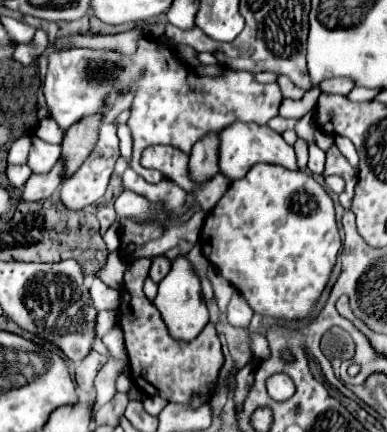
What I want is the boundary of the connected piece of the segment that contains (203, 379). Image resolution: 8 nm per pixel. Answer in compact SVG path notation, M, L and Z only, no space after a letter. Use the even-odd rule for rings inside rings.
M140 258L128 264L124 272L124 284L120 290L120 316L114 324L114 328L122 330L128 358L130 358L130 368L132 368L132 380L142 388L142 376L150 384L144 388L154 390L158 396L162 396L168 402L180 402L188 404L194 396L210 396L210 390L216 384L216 378L224 366L224 352L222 344L218 340L218 334L214 326L208 322L206 328L192 340L192 342L176 342L168 336L168 330L164 328L164 322L160 318L160 312L152 302L146 300L142 292L142 284L148 278L152 260L150 258Z

